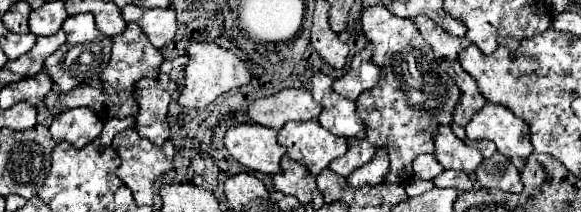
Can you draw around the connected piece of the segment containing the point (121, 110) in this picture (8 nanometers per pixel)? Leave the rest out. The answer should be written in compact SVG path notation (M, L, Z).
M128 23L128 27L112 37L112 59L106 65L106 69L102 71L100 79L104 81L104 89L94 89L88 85L78 85L76 89L62 93L60 101L62 107L72 109L72 107L90 107L96 113L100 113L102 119L110 119L110 117L130 117L136 111L136 101L132 97L134 85L142 79L142 77L150 77L156 79L160 73L160 65L164 61L162 53L148 41L148 37L144 37L144 31L140 27L136 27L136 23Z

